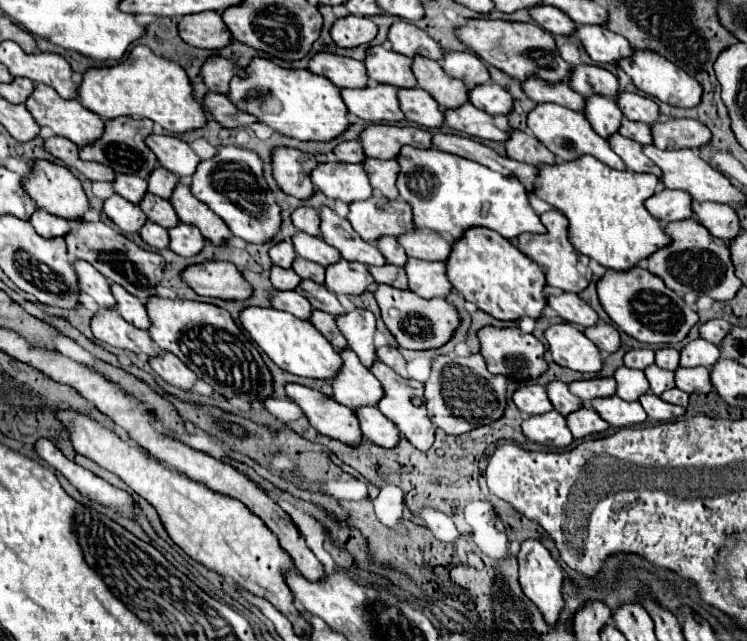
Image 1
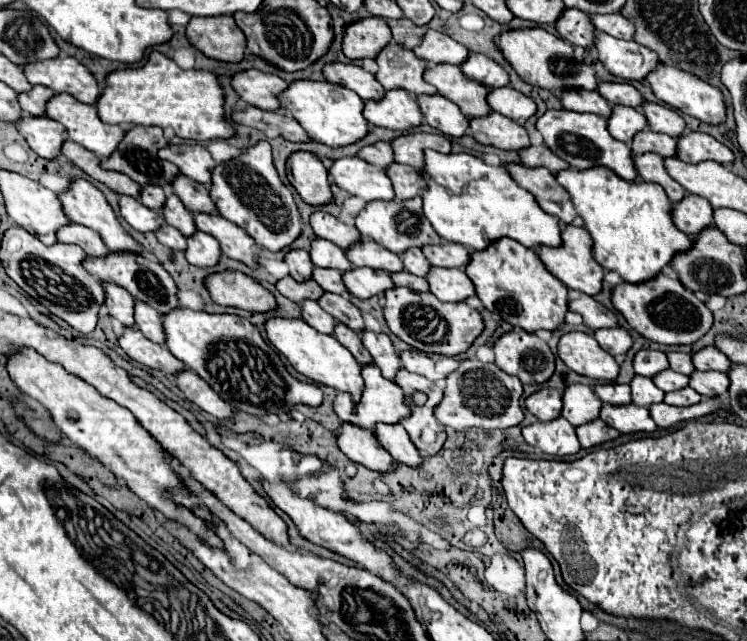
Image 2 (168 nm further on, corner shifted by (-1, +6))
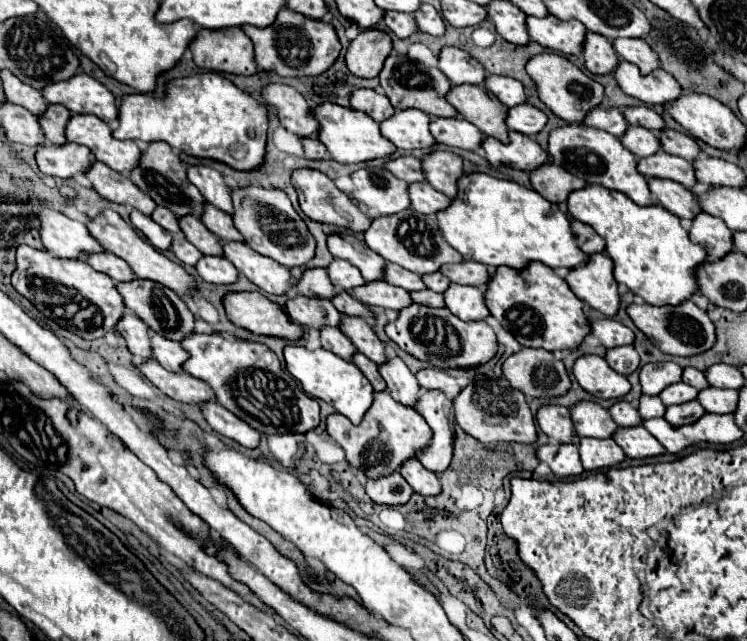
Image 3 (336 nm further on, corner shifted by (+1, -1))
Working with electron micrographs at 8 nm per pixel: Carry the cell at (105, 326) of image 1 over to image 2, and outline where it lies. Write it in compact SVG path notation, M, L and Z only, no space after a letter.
M128 327L124 331L124 335L118 339L118 343L132 361L138 361L138 363L142 363L150 369L158 369L168 377L174 377L176 373L182 373L182 371L188 369L168 349L152 343L142 333L138 333L138 329Z

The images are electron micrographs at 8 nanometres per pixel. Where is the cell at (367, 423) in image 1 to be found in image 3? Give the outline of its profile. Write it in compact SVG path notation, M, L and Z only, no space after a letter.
M408 458L402 466L400 466L400 474L406 478L406 482L424 496L434 496L440 492L440 482L438 476L434 472L428 472L418 460Z

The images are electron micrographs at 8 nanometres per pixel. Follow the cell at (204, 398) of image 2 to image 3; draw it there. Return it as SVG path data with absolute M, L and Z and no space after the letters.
M204 402L204 404L200 404L200 410L202 410L206 422L210 424L210 428L214 432L232 438L232 440L236 440L238 444L242 444L246 448L258 446L260 432L254 430L244 420L240 420L238 416L234 416L232 412L228 412L226 408L222 408L220 404L216 404L216 402Z

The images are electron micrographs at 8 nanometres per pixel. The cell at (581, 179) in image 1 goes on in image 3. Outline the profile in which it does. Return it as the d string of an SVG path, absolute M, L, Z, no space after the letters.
M588 184L570 192L568 212L584 224L590 224L606 242L606 254L614 262L614 278L628 286L648 304L680 304L698 290L690 268L706 260L704 248L692 244L688 232L680 226L680 218L662 206L638 206L628 196L604 186Z

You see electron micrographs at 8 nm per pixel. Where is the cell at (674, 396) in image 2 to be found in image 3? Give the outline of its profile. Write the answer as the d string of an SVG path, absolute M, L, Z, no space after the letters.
M690 400L688 404L684 402L684 404L676 404L676 406L668 406L664 418L674 426L684 426L684 424L698 420L704 412L706 410L700 406L698 400Z

